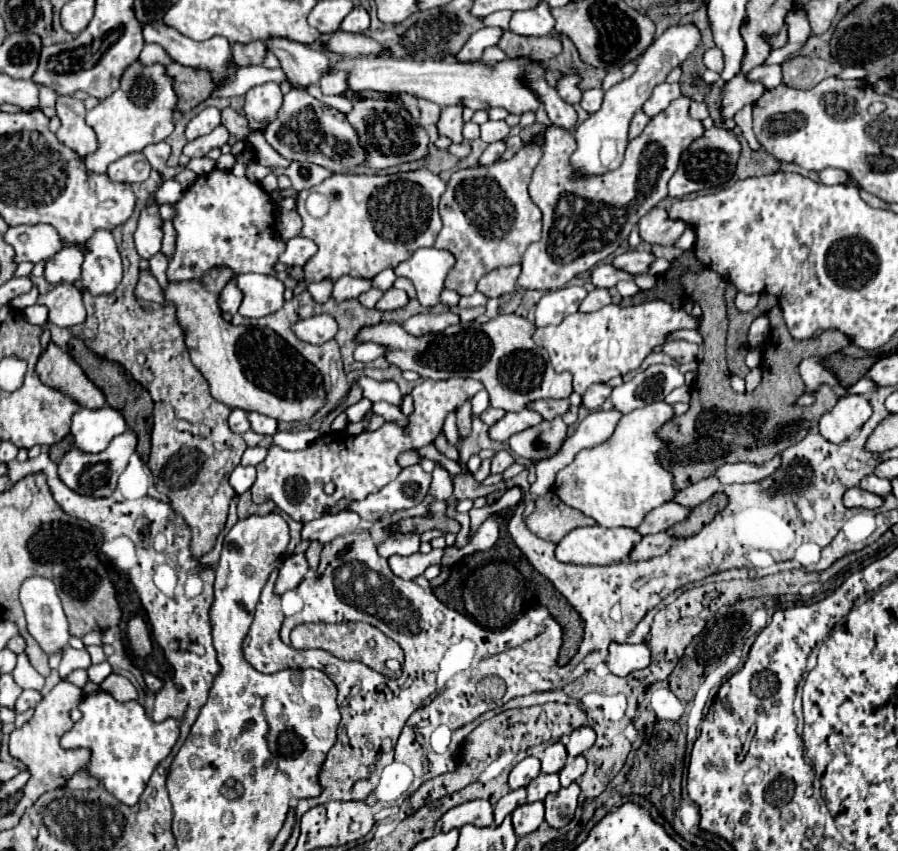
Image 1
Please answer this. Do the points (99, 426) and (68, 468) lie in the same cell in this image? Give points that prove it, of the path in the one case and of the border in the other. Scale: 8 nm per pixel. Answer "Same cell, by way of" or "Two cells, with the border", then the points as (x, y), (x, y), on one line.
Two cells, with the border (76, 447), (83, 452), (93, 454), (102, 452), (105, 448), (109, 447), (111, 440), (115, 436), (120, 436), (128, 431), (128, 427)

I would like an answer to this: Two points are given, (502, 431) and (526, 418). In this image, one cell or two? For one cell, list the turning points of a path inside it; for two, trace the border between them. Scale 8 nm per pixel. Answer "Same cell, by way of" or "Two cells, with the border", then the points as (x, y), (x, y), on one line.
Same cell, by way of (514, 426)

